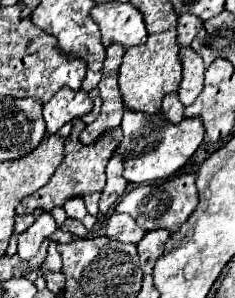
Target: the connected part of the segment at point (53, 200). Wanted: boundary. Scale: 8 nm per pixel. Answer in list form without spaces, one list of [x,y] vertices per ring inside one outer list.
[[[80,118],[72,122],[72,132],[70,132],[70,136],[64,142],[64,160],[62,160],[62,164],[58,166],[58,170],[54,172],[54,176],[50,178],[50,182],[46,186],[42,186],[36,194],[26,196],[18,204],[18,208],[16,208],[16,214],[18,216],[30,214],[36,208],[42,208],[44,212],[50,212],[56,206],[64,206],[64,202],[70,200],[70,198],[86,196],[86,194],[92,194],[92,192],[102,192],[102,188],[106,184],[104,170],[106,170],[106,164],[108,164],[108,160],[112,158],[112,154],[114,154],[114,150],[118,146],[118,140],[112,136],[112,132],[106,132],[96,142],[92,142],[92,144],[86,146],[78,138],[80,132],[84,130],[84,126],[86,124]]]

